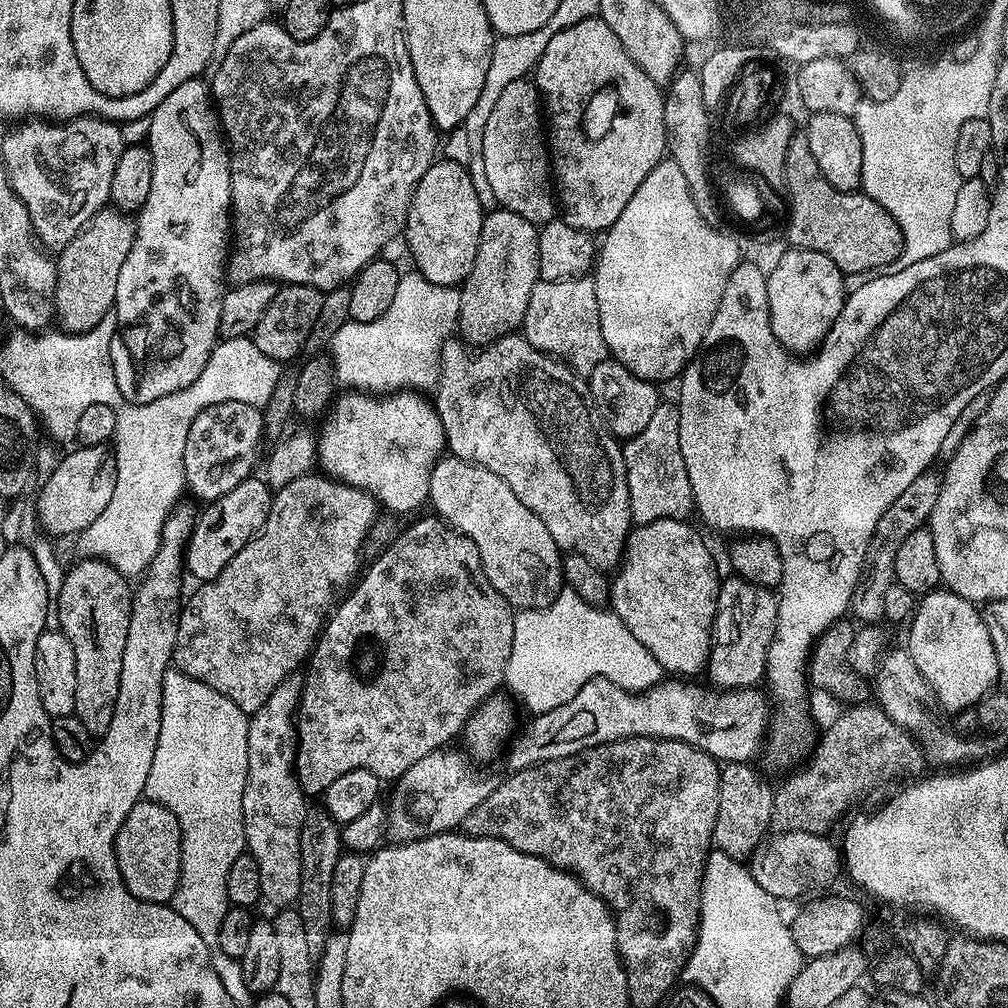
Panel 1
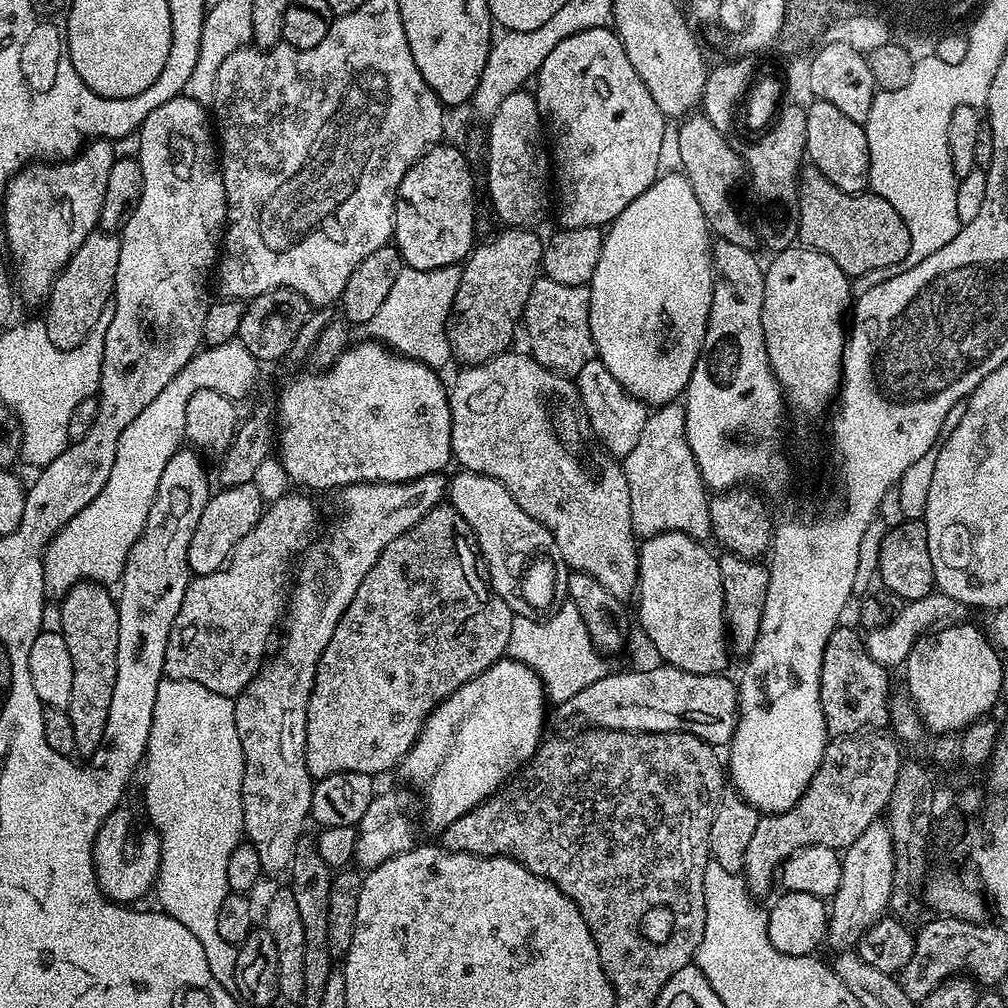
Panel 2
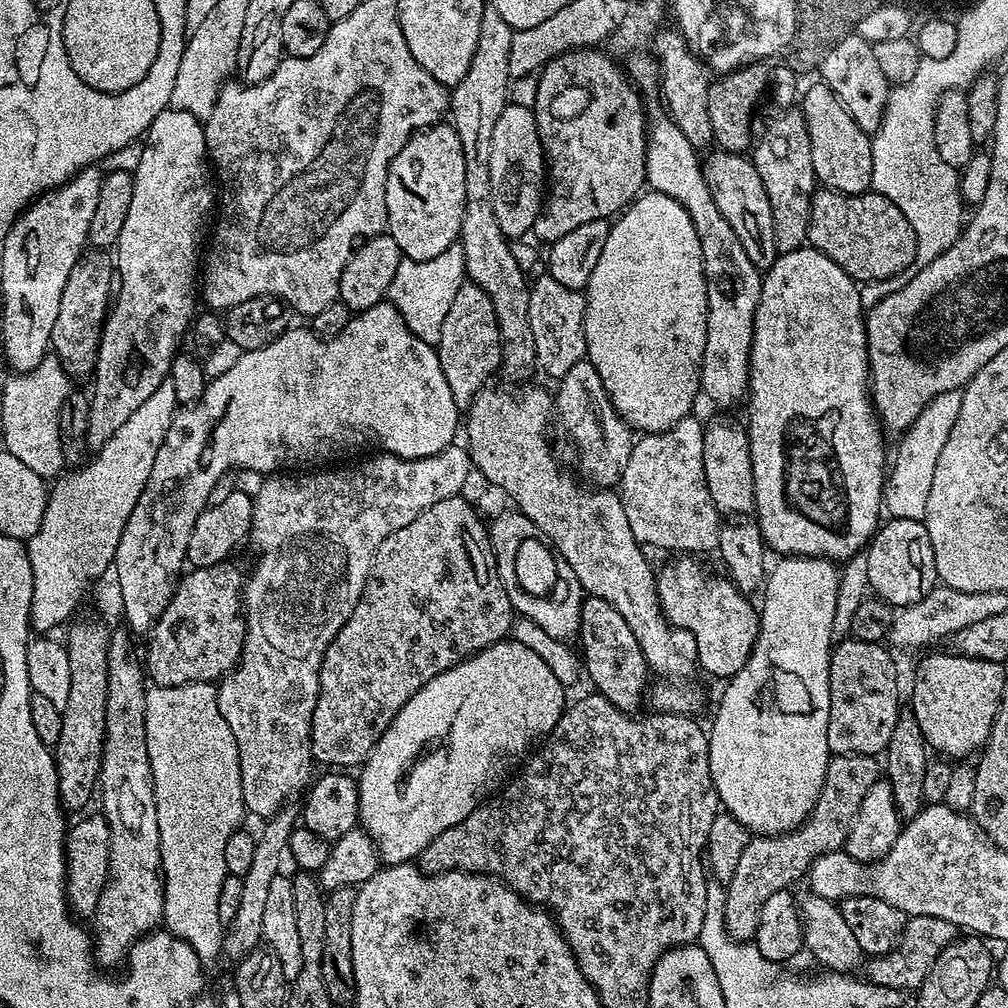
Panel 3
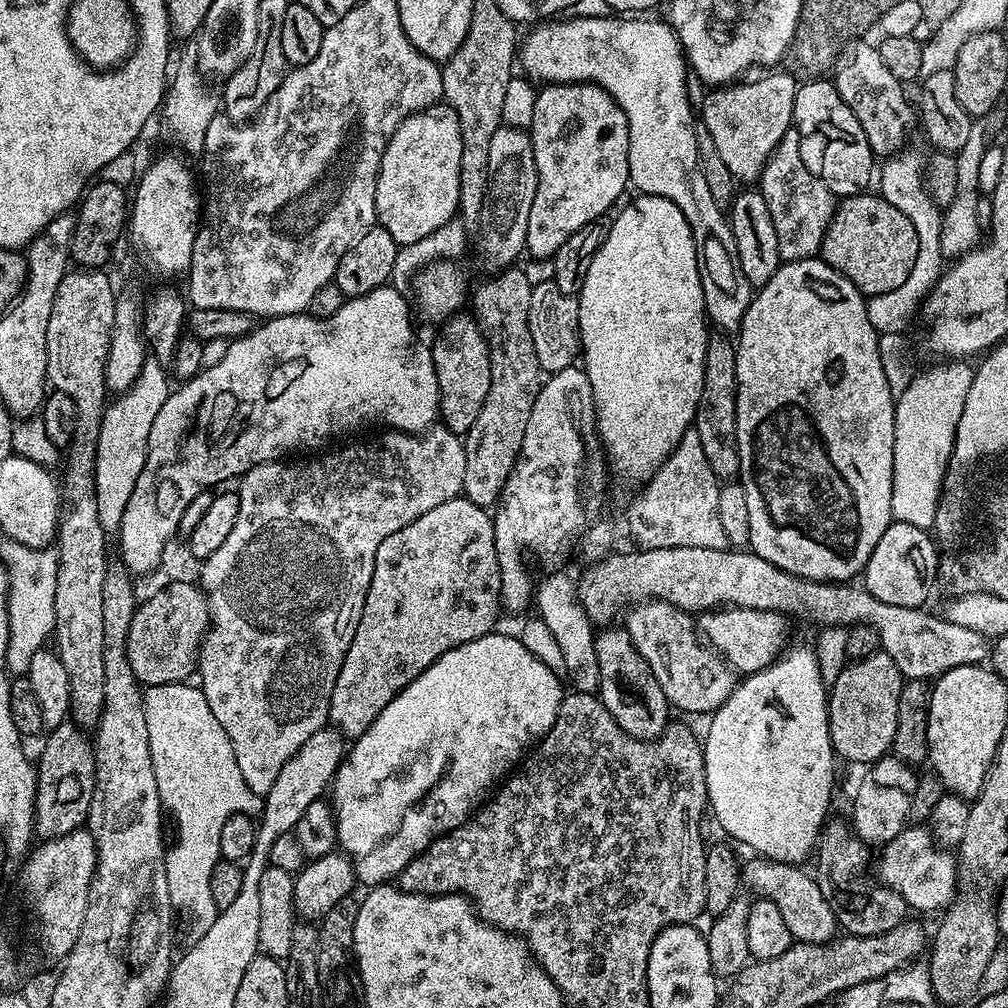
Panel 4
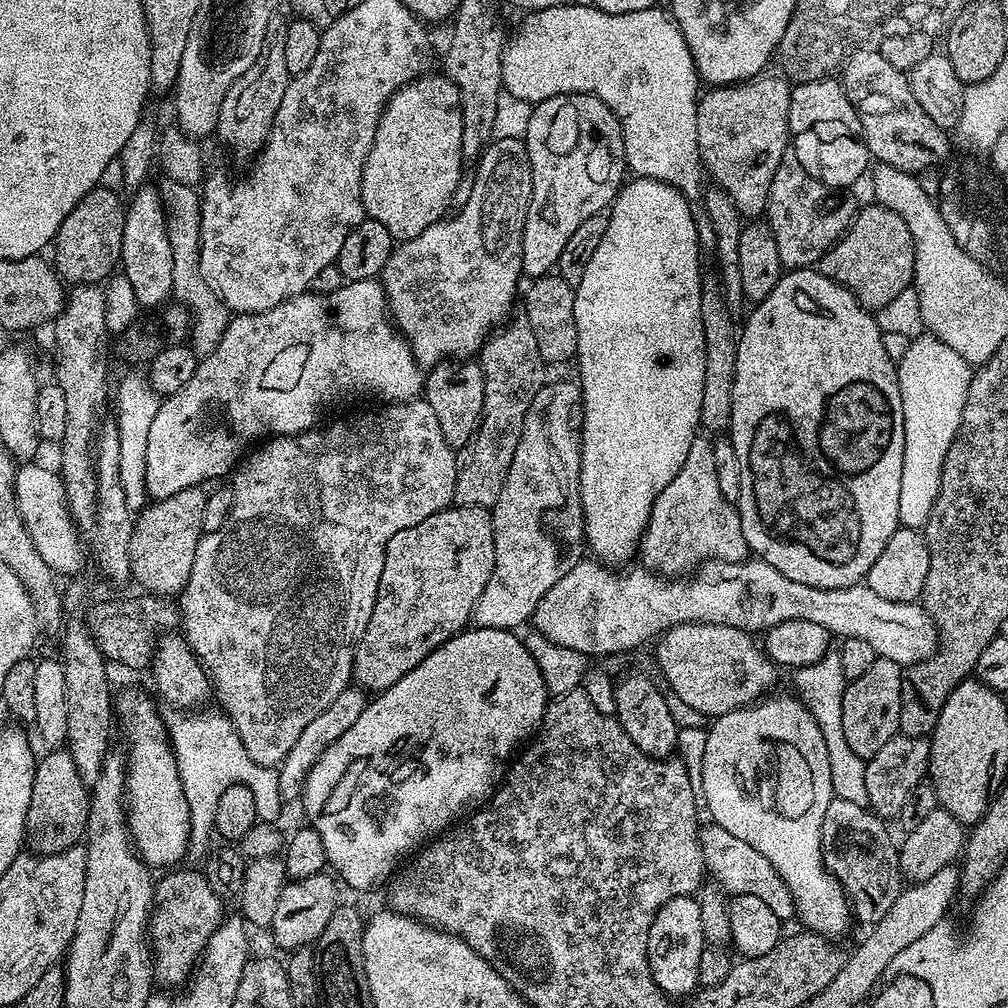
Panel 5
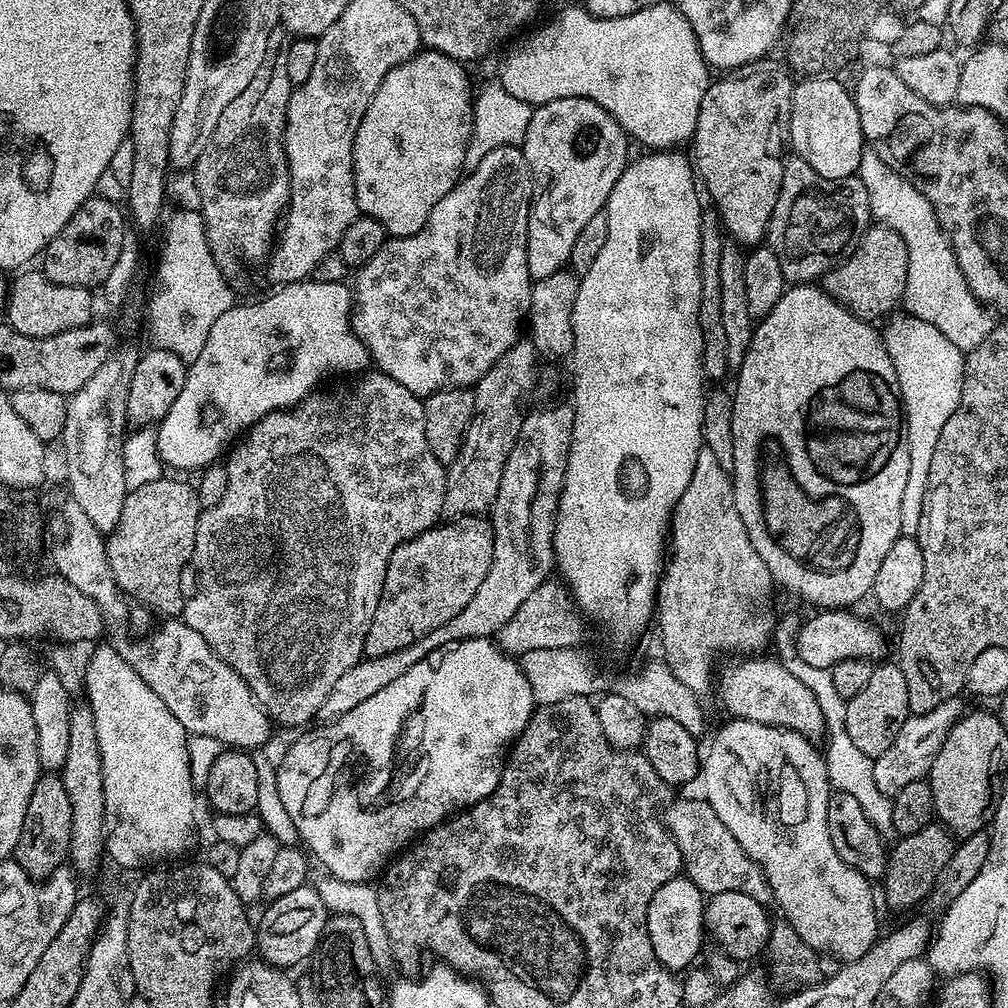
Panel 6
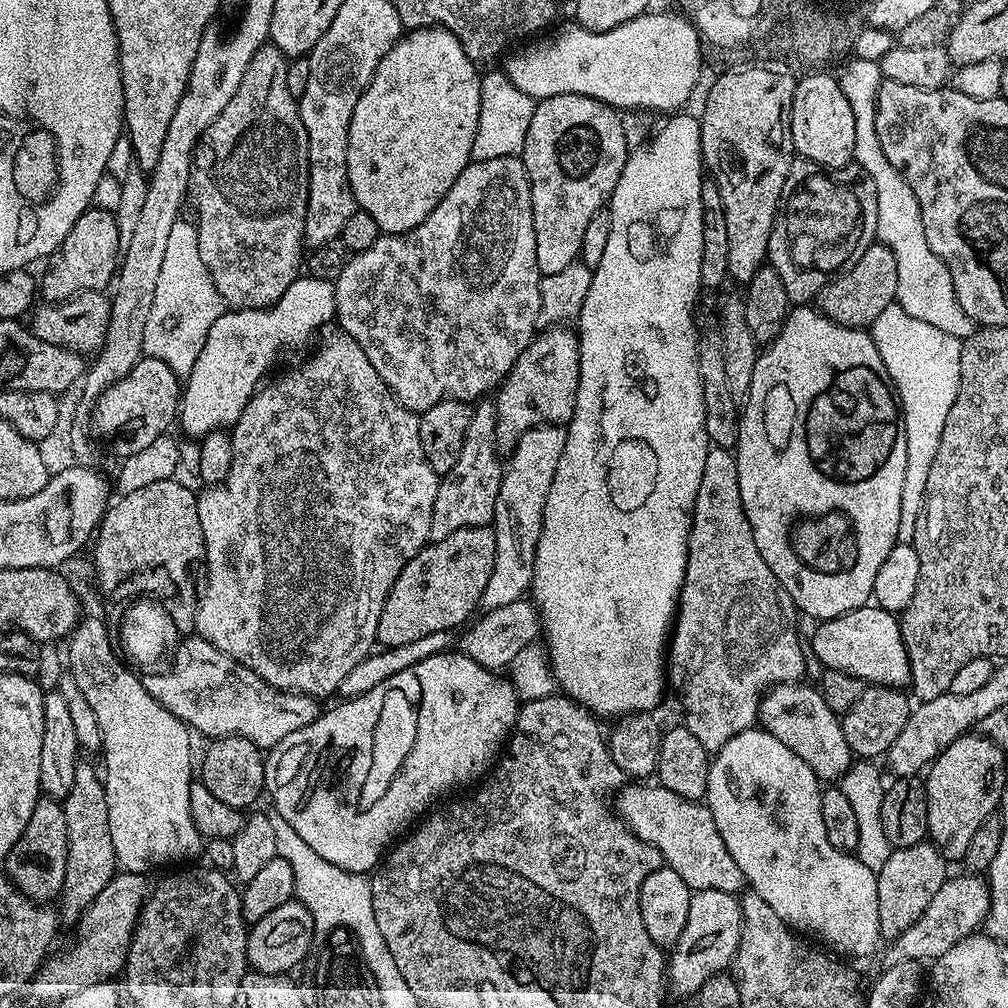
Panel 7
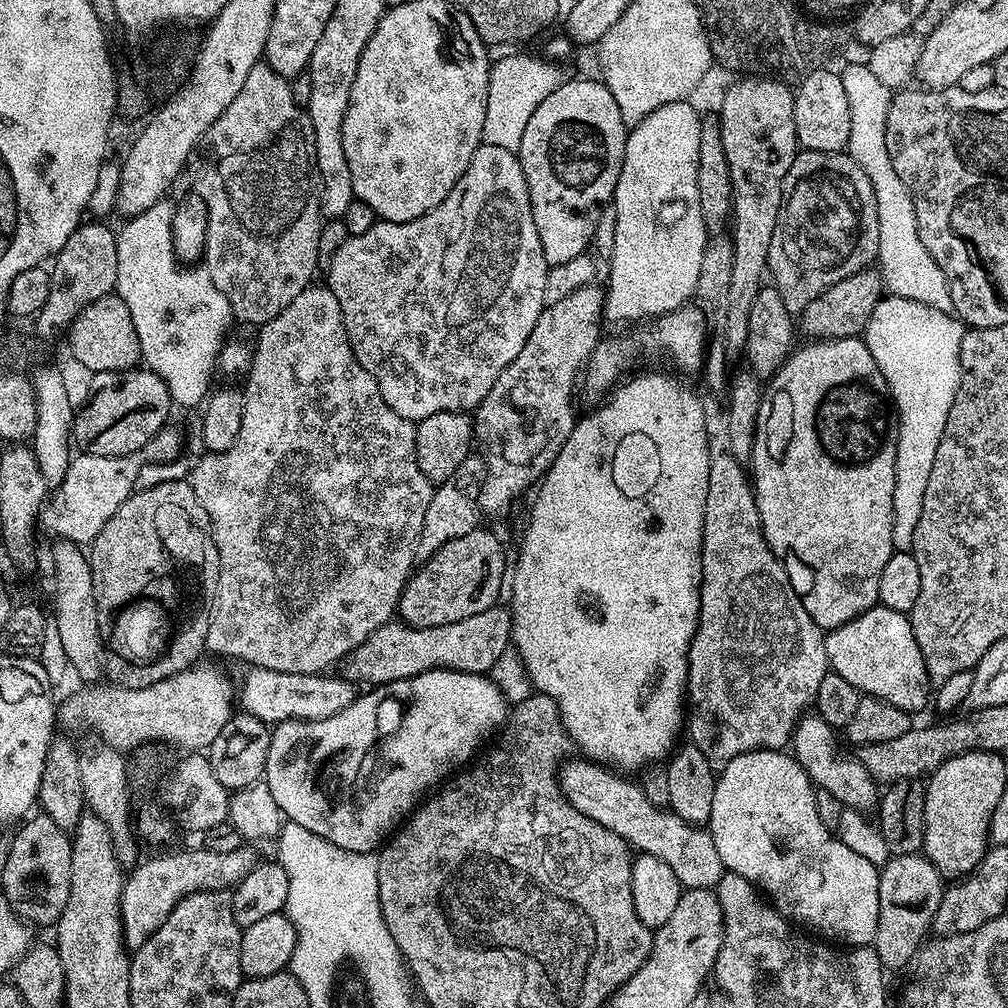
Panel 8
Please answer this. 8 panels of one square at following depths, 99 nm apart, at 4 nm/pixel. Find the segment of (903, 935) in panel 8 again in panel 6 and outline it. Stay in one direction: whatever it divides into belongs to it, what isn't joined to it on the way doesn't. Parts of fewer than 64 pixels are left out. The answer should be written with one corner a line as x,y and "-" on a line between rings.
939,822
927,824
918,830
918,834
899,837
888,852
888,866
882,877
885,902
892,908
912,908
923,900
925,903
942,874
942,866
946,866
950,854
954,854
956,845
952,833

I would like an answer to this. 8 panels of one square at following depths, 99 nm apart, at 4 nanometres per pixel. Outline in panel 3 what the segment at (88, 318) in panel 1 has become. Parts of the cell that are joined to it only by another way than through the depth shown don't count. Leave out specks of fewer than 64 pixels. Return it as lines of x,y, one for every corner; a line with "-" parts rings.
88,250
78,258
74,270
70,270
70,278
66,278
66,290
62,290
62,302
58,302
58,319
54,321
50,348
72,378
88,378
96,371
100,331
104,329
110,311
108,296
113,269
113,257
107,251

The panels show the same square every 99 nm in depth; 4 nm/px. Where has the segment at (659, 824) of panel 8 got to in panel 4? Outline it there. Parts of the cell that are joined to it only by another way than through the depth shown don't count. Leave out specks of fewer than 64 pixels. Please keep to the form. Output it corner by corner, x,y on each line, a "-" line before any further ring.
752,858
756,860
744,860
742,864
742,880
756,891
757,897
774,902
778,906
778,911
782,914
782,919
786,921
793,941
802,944
828,944
837,935
838,925
836,915
832,909
832,902
824,894
821,881
815,875
803,872
803,867
794,864
783,864
777,860
765,860
763,858

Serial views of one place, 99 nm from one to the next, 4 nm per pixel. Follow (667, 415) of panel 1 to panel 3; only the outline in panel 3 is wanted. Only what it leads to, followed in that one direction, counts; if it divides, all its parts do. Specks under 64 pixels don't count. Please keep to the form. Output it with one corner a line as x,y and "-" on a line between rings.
692,414
684,416
665,432
641,435
630,450
630,462
626,462
626,470
618,485
618,495
626,510
630,530
634,530
634,538
641,546
647,546
649,549
665,548
666,551
672,552
668,554
711,553
718,546
722,514
710,498
710,490
706,486
706,470
702,466
705,425
699,424
694,417

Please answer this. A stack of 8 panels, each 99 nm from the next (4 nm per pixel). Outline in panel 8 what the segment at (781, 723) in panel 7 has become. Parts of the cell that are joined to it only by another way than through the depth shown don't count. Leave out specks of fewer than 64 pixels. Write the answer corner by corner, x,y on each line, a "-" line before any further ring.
805,714
800,717
796,729
792,731
791,755
796,757
802,770
806,770
806,774
819,791
834,794
834,798
838,798
838,802
842,802
845,808
875,809
878,804
877,781
873,780
859,758
840,749
836,736
837,729
832,728
821,716

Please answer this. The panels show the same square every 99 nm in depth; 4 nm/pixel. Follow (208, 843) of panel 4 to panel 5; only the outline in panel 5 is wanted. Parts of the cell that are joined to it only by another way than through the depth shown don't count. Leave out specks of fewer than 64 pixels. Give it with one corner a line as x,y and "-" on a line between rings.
172,710
163,717
168,727
168,740
172,744
172,753
178,766
178,778
181,779
182,794
186,794
186,806
190,806
190,838
188,856
203,857
209,847
208,839
214,836
213,824
218,798
227,787
243,784
253,792
256,799
256,814
261,821
279,821
280,778
272,768
263,768
255,764
238,738
238,730
224,715
223,711
204,712
205,710

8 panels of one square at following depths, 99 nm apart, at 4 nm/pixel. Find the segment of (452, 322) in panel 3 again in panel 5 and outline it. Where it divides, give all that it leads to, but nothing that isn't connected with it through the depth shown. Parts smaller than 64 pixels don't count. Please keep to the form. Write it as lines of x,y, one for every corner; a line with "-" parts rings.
459,359
433,364
424,377
422,396
430,402
430,406
434,406
438,426
442,428
442,438
446,438
452,449
462,449
480,425
480,415
484,409
484,371
479,363
461,362

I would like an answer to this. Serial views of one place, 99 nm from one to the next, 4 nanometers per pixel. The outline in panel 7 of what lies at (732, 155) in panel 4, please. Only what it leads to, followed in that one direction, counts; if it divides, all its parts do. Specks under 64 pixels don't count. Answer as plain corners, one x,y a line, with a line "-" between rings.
766,66
770,68
736,68
733,72
724,72
712,85
708,88
708,97
704,100
704,113
699,113
698,119
700,122
700,157
704,159
704,166
707,175
718,186
718,194
722,194
722,210
726,214
726,231
728,232
728,240
730,241
730,251
728,256
728,276
731,279
736,279
740,286
747,286
750,282
750,278
754,278
754,274
758,274
758,270
765,267
768,258
768,243
770,242
770,234
774,230
774,222
776,221
776,213
780,211
780,195
784,189
784,183
786,182
786,174
790,170
792,161
794,159
794,149
792,147
792,131
790,130
790,114
792,113
792,103
794,102
794,90
796,89
797,77
793,73
787,70
777,70
775,67

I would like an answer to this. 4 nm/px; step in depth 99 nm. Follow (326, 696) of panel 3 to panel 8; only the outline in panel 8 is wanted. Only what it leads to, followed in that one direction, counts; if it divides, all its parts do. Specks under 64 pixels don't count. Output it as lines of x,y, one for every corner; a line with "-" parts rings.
475,528
470,534
462,534
462,538
454,538
454,542
446,542
413,571
407,586
402,590
398,605
398,616
404,624
409,628
450,626
454,622
462,622
462,618
471,618
474,614
482,614
482,610
497,607
500,587
506,584
504,544
494,533
487,532
486,528

